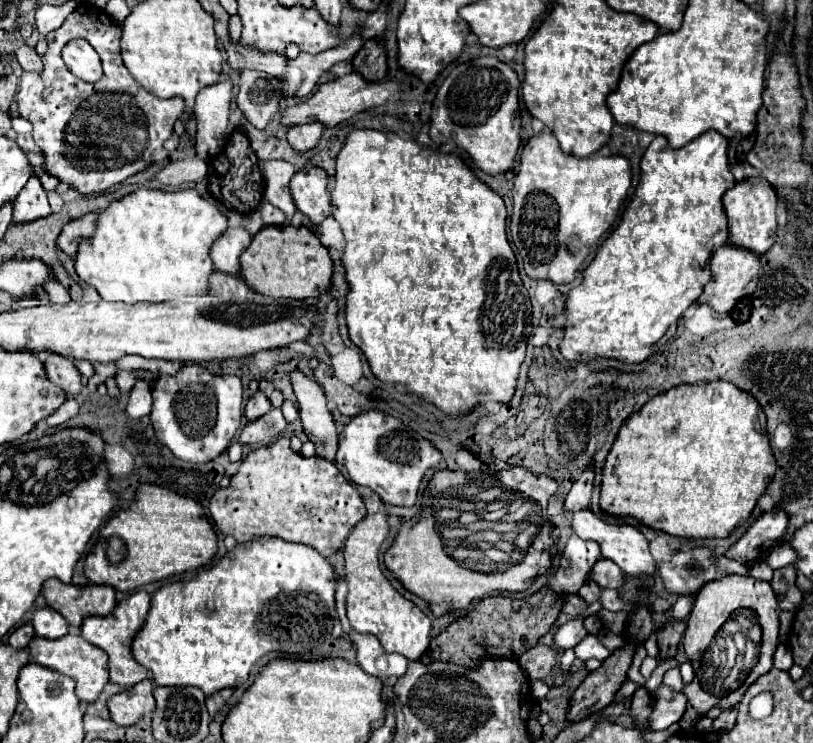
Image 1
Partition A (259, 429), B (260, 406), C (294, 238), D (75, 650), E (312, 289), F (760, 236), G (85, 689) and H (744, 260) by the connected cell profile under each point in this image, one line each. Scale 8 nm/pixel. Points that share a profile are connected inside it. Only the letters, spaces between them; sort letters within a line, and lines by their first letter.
A
B
C E
D G
F
H

